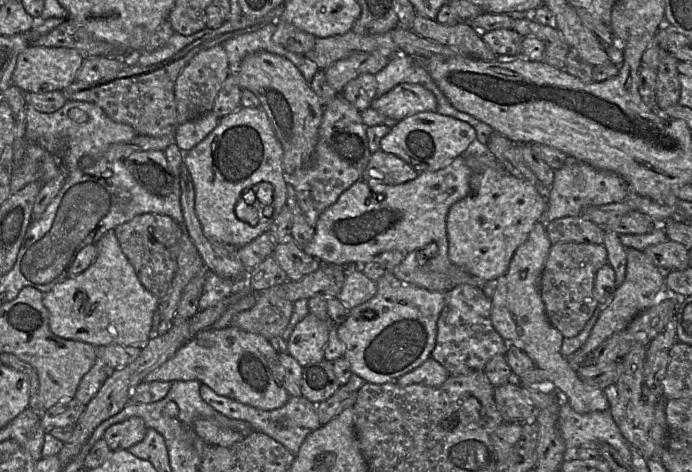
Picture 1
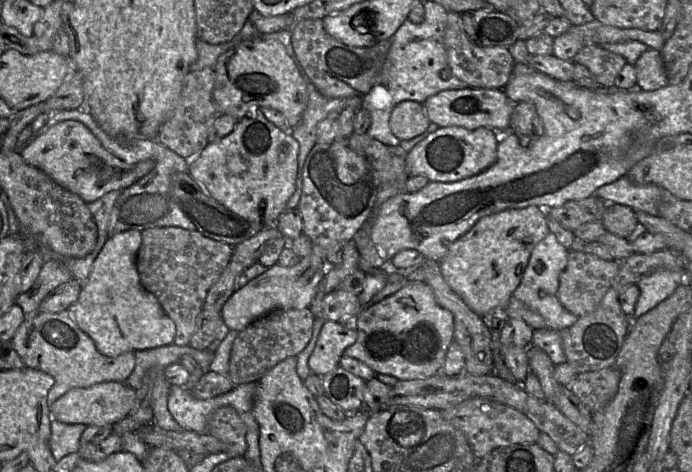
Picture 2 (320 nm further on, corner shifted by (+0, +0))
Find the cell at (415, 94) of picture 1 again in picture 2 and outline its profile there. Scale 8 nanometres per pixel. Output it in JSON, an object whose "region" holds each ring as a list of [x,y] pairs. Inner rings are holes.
{"region":[[[463,88],[443,90],[425,100],[423,107],[430,122],[439,127],[460,126],[468,130],[489,128],[495,132],[509,131],[515,104],[502,89]]]}

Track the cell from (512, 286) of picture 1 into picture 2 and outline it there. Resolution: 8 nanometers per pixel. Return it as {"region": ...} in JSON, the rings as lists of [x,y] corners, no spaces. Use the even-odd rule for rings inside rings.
{"region":[[[549,233],[534,247],[520,284],[512,294],[514,298],[539,313],[545,319],[548,329],[556,331],[572,326],[579,319],[566,310],[557,297],[559,275],[567,266],[568,253],[569,250],[558,242],[555,235]]]}

